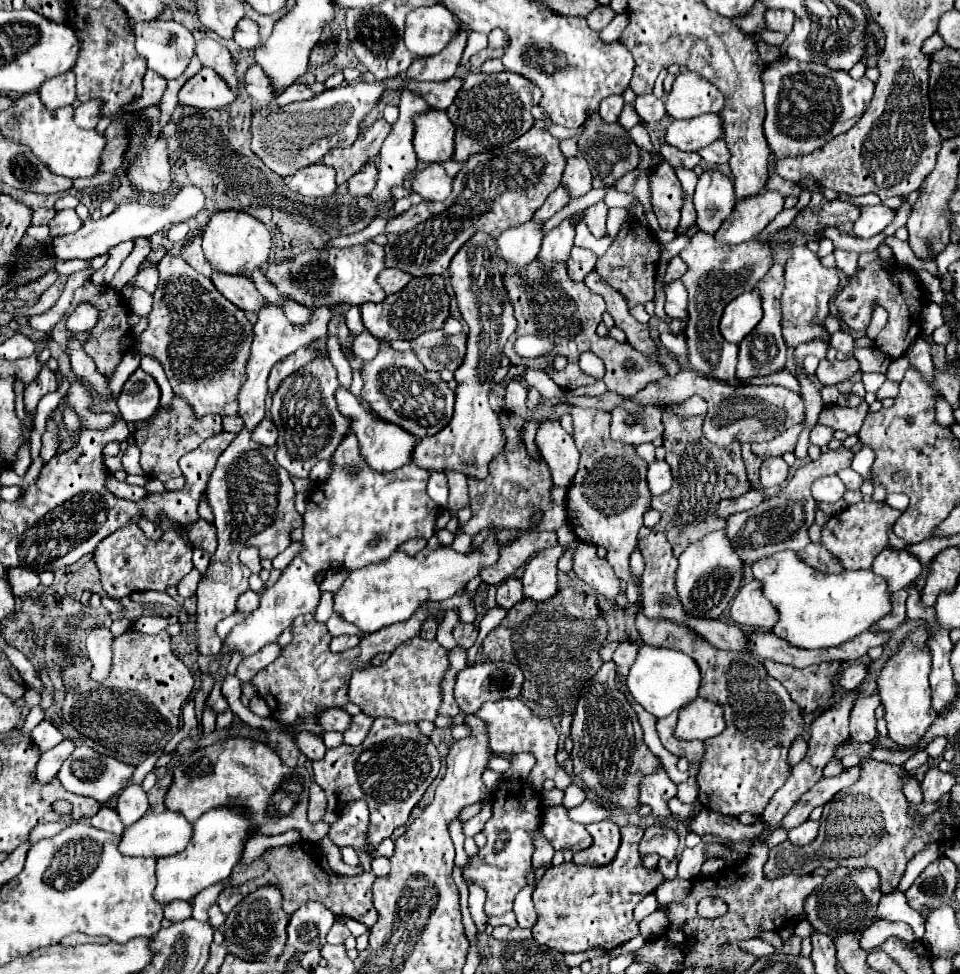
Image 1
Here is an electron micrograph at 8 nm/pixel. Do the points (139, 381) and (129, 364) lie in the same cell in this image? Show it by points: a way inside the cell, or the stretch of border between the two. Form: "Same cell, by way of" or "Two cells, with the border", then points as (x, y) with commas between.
Two cells, with the border (117, 395), (121, 392), (128, 378), (139, 369)

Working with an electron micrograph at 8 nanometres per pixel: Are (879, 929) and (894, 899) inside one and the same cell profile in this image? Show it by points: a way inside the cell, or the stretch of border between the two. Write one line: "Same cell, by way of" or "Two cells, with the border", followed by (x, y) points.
Two cells, with the border (875, 919), (885, 918), (886, 920), (908, 923), (910, 925), (910, 928), (912, 928), (917, 941)

